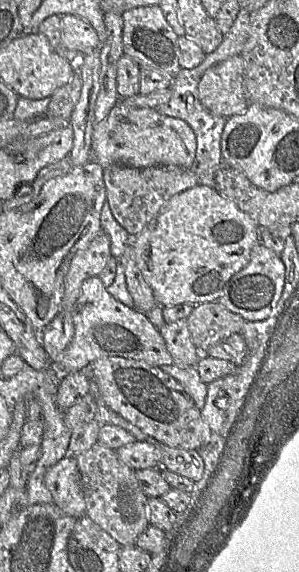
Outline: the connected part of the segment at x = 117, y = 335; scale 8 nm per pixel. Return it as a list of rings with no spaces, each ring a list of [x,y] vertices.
[[[99,276],[90,277],[83,282],[81,294],[72,309],[72,320],[74,325],[73,338],[61,359],[52,362],[50,366],[56,374],[58,383],[69,373],[80,371],[85,366],[105,358],[123,357],[142,360],[158,367],[173,363],[172,356],[159,329],[149,321],[145,313],[135,308],[129,308],[110,295]]]

